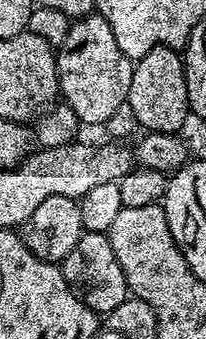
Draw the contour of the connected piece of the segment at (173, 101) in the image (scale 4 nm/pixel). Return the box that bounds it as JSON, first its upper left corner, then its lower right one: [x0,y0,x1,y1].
[129,46,190,134]

